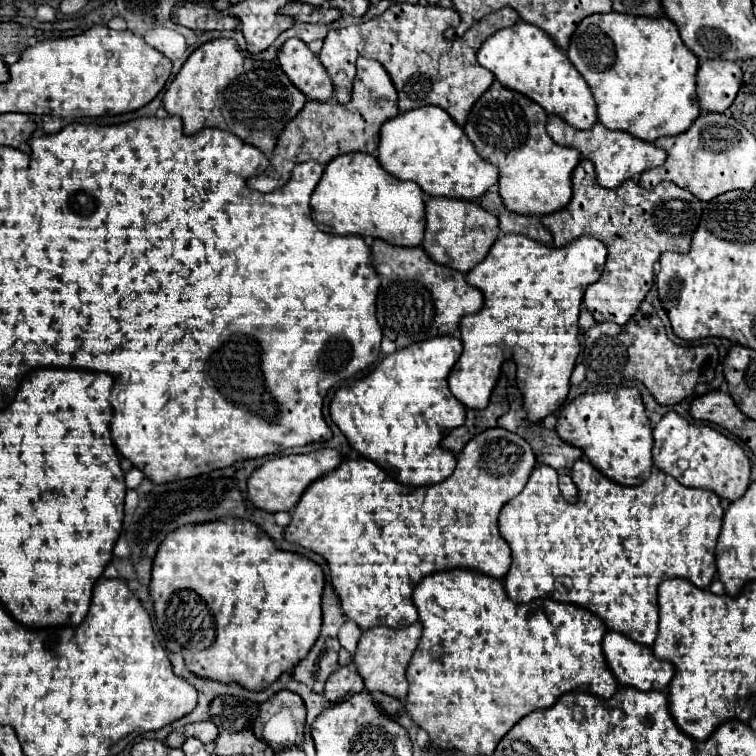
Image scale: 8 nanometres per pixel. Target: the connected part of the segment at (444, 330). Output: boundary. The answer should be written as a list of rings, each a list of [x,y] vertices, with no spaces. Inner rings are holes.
[[[374,239],[372,259],[382,279],[376,303],[378,323],[384,337],[394,341],[398,349],[438,335],[452,335],[460,319],[476,313],[484,303],[482,293],[468,285],[460,271],[434,263],[422,247],[396,247]]]

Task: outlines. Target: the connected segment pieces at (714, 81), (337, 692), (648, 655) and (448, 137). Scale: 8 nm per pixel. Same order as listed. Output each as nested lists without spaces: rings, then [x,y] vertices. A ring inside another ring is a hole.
[[[722,59],[700,61],[696,95],[702,111],[724,113],[732,105],[740,85],[742,85],[742,71],[734,61],[722,61]]]
[[[342,667],[340,671],[332,673],[326,681],[326,689],[324,689],[324,697],[330,703],[340,703],[342,699],[348,699],[354,693],[364,691],[364,681],[362,677],[352,671],[350,667]]]
[[[608,631],[604,635],[602,651],[604,651],[606,663],[612,671],[612,675],[616,677],[616,681],[622,687],[634,687],[638,691],[666,691],[668,689],[670,679],[674,675],[674,667],[668,661],[656,659],[650,647],[634,643],[632,639],[628,639],[626,635],[620,635],[616,631]]]
[[[434,105],[404,111],[382,125],[378,163],[402,181],[414,181],[426,195],[474,201],[498,183],[498,167],[486,163],[470,145],[462,127],[450,115]]]

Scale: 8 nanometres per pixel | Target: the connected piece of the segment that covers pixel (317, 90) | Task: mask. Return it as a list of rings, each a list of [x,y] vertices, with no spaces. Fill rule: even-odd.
[[[288,39],[278,51],[278,61],[282,71],[310,101],[328,101],[332,97],[332,81],[306,43]]]

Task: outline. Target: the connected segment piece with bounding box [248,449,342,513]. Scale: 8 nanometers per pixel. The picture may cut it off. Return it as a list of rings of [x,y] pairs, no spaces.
[[[318,449],[314,453],[306,455],[284,455],[284,457],[274,457],[268,459],[262,467],[258,467],[250,477],[248,477],[248,499],[252,501],[254,507],[276,513],[276,511],[292,511],[302,497],[304,489],[324,473],[334,471],[340,465],[342,457],[334,449]]]

